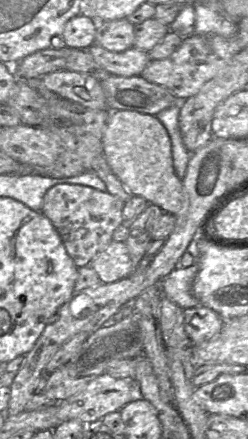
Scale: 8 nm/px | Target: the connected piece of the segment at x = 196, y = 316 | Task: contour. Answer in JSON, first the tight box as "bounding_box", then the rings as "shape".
{"bounding_box":[184,306,224,345],"shape":[[[205,306],[184,309],[184,328],[192,345],[211,340],[221,331],[224,321],[218,313]]]}

